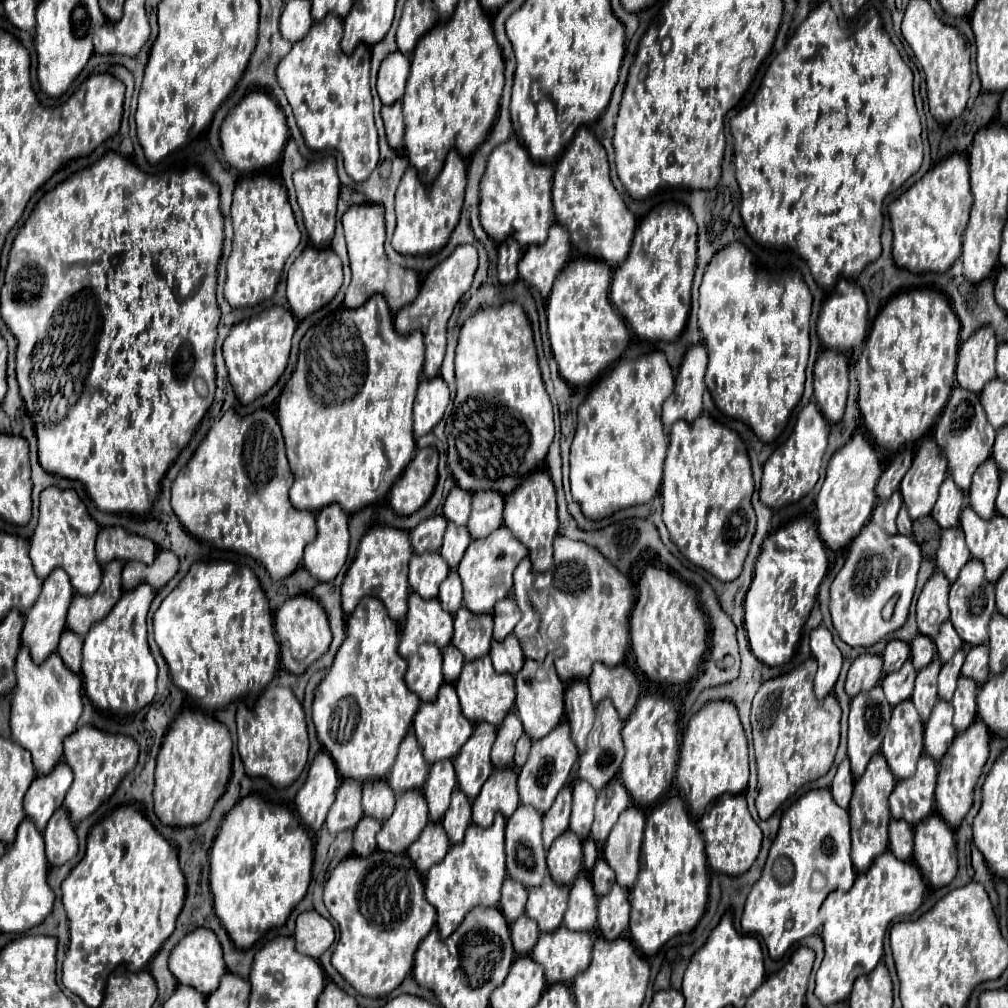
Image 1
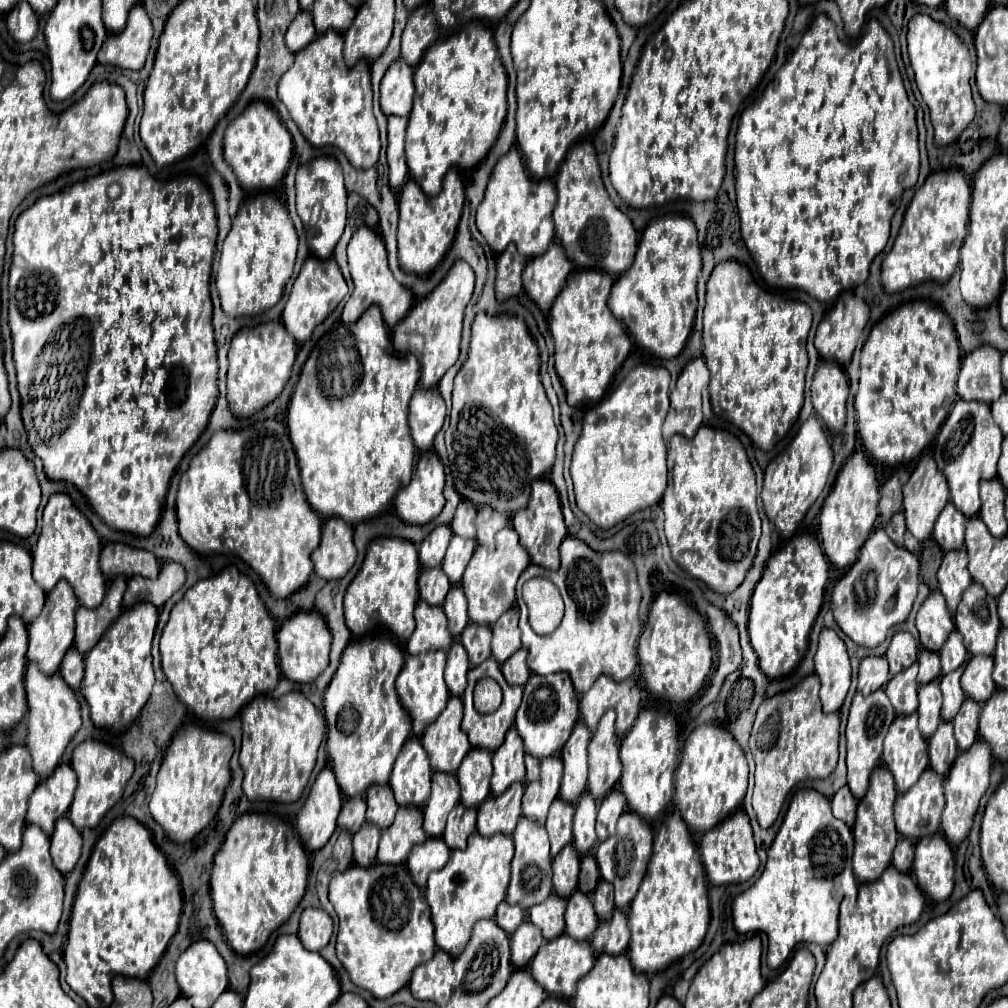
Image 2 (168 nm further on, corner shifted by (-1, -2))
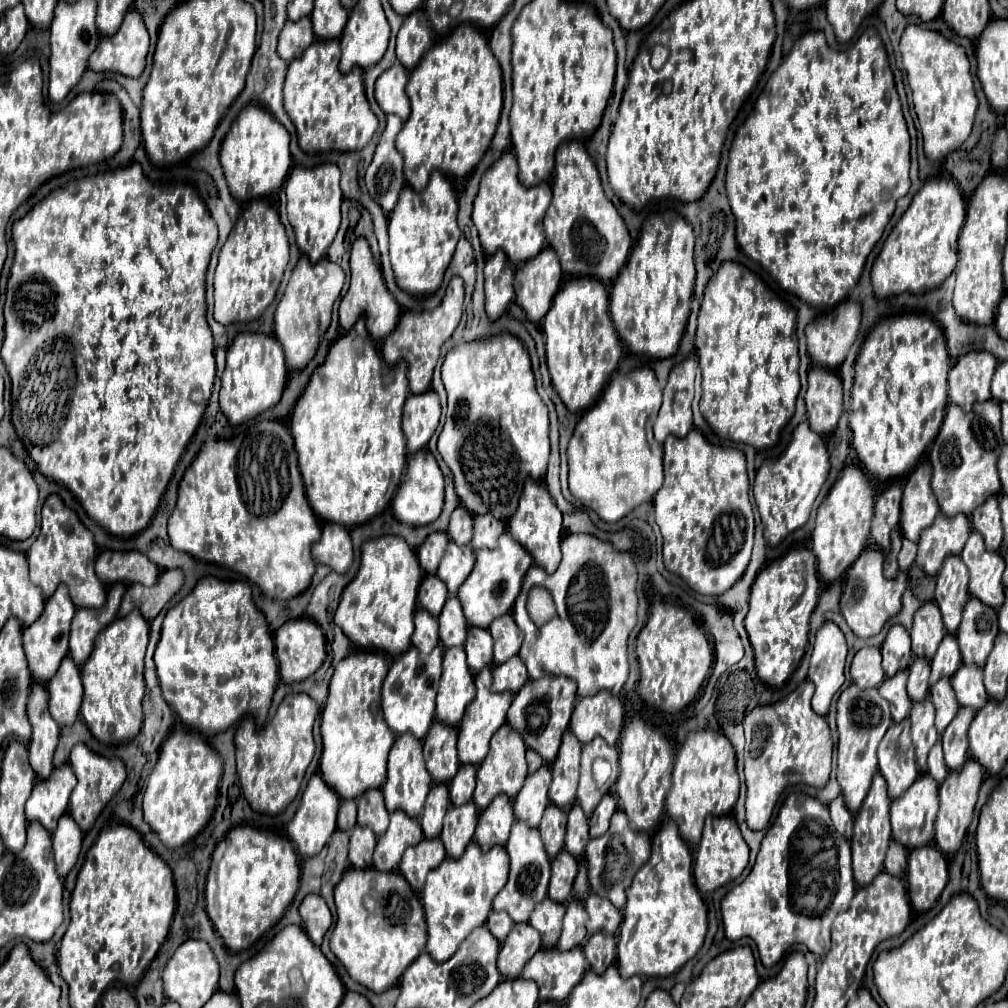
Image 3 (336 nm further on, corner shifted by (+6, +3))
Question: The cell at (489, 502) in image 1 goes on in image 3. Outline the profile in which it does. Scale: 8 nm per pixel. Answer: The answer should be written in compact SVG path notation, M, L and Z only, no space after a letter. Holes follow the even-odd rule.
M484 514L484 516L474 516L474 538L470 542L470 546L474 550L482 550L488 548L492 550L492 546L496 546L498 536L506 530L506 524Z

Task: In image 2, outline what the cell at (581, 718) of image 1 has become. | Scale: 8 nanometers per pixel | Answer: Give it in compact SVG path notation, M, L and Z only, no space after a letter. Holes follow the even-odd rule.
M575 723L569 741L561 751L561 759L565 763L565 773L561 781L561 799L573 803L587 787L587 745L591 733L585 723Z

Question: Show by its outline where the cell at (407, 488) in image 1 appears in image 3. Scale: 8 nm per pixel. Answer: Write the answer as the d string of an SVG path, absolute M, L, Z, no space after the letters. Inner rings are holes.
M422 448L420 452L416 452L410 458L406 474L404 474L404 482L400 484L400 488L392 500L394 516L402 524L418 528L418 526L426 526L426 524L434 522L440 516L442 506L444 506L444 474L442 474L438 462L434 460L432 452L428 448Z

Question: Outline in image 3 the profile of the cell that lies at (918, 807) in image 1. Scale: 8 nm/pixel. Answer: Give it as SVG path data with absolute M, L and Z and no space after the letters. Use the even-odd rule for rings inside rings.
M922 774L918 780L906 790L904 796L896 798L890 808L892 818L892 838L906 846L908 850L916 850L916 846L926 846L934 838L934 822L938 812L938 784L928 776Z

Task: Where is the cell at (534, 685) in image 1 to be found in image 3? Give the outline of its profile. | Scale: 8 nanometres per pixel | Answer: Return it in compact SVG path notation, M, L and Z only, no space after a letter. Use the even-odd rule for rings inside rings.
M554 676L554 678L530 680L522 686L522 690L514 696L510 704L508 724L522 734L528 748L536 750L546 764L552 764L558 754L562 734L570 726L574 702L576 702L576 682L572 682L572 678Z

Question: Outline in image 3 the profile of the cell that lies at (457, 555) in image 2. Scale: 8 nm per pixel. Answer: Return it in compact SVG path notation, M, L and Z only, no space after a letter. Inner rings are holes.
M456 542L448 544L448 550L446 550L436 574L448 586L450 596L454 596L458 586L468 578L474 562L476 562L476 554L470 546L458 546Z

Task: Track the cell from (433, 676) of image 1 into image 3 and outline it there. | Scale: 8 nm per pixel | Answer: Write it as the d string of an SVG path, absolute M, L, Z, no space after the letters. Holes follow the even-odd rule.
M414 646L394 658L384 684L382 684L382 712L384 720L390 730L400 736L404 732L412 732L416 738L424 738L434 724L434 708L436 708L436 694L438 682L442 672L442 646L432 650L430 654L422 656Z

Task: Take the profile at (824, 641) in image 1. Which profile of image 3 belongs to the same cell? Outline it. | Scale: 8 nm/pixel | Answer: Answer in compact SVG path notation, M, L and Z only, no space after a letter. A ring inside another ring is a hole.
M826 622L818 634L810 656L810 674L816 692L812 698L812 710L824 716L830 708L832 696L844 684L844 662L846 662L846 638L834 622Z

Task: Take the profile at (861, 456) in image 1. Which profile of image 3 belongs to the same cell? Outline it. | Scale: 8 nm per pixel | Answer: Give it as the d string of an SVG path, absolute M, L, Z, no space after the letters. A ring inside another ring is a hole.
M856 466L844 468L838 482L820 504L816 526L812 532L812 552L818 560L818 572L826 582L840 580L852 566L852 562L856 562L856 558L862 554L862 550L868 548L872 518L874 518L874 492L868 478Z

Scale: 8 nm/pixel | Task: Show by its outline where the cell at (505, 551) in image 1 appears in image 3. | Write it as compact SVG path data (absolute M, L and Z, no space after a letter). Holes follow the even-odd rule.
M508 532L500 536L498 548L478 550L476 564L456 594L458 600L462 602L462 610L468 624L478 628L488 628L494 618L510 612L520 594L524 574L528 572L530 566L532 566L532 558L528 558L528 552Z

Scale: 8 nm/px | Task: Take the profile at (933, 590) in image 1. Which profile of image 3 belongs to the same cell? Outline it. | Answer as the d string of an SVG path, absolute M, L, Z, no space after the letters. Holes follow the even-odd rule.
M924 602L920 606L920 610L914 616L914 626L910 634L914 656L924 656L926 660L930 660L944 638L942 614L934 602Z

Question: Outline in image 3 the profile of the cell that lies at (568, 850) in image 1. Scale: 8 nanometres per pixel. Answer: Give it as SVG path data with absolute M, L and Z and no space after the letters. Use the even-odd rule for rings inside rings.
M562 850L552 860L552 878L548 886L548 896L554 902L560 902L560 904L568 902L568 898L572 896L572 884L574 884L576 872L578 872L578 862L566 850Z

